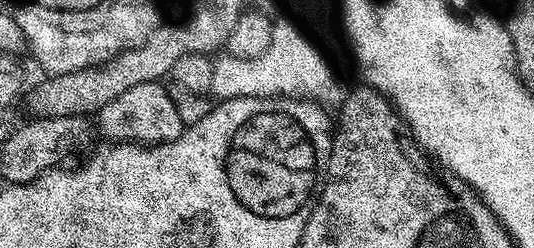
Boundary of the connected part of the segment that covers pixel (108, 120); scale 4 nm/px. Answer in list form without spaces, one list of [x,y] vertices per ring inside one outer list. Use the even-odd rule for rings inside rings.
[[[143,80],[140,84],[130,86],[118,98],[106,102],[98,113],[100,128],[107,139],[112,142],[135,142],[145,146],[166,144],[184,133],[186,125],[179,117],[176,101],[163,83]]]

